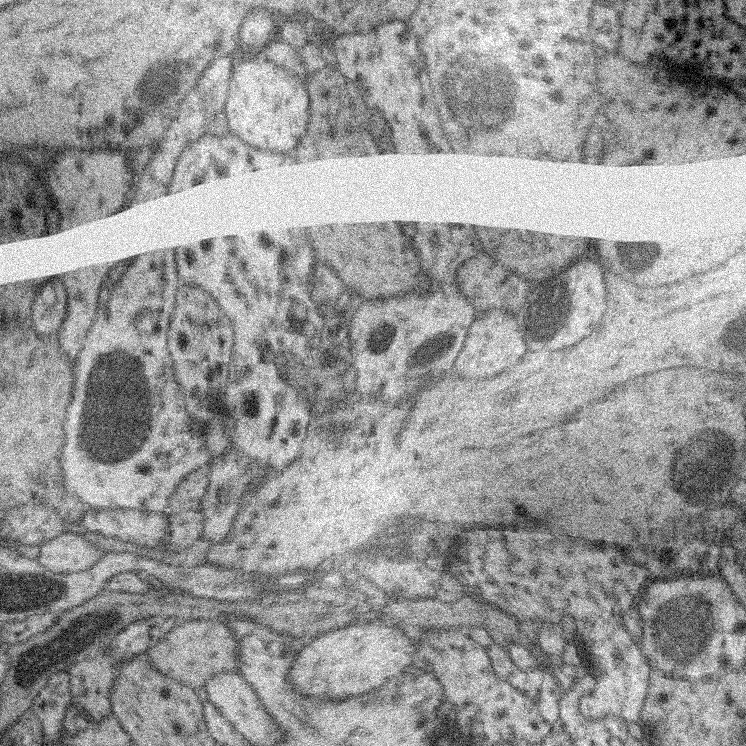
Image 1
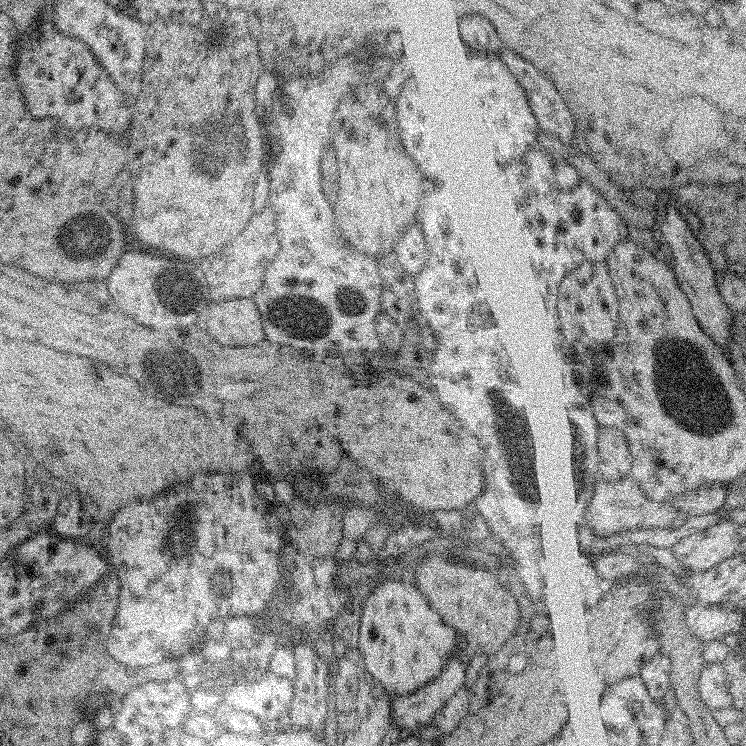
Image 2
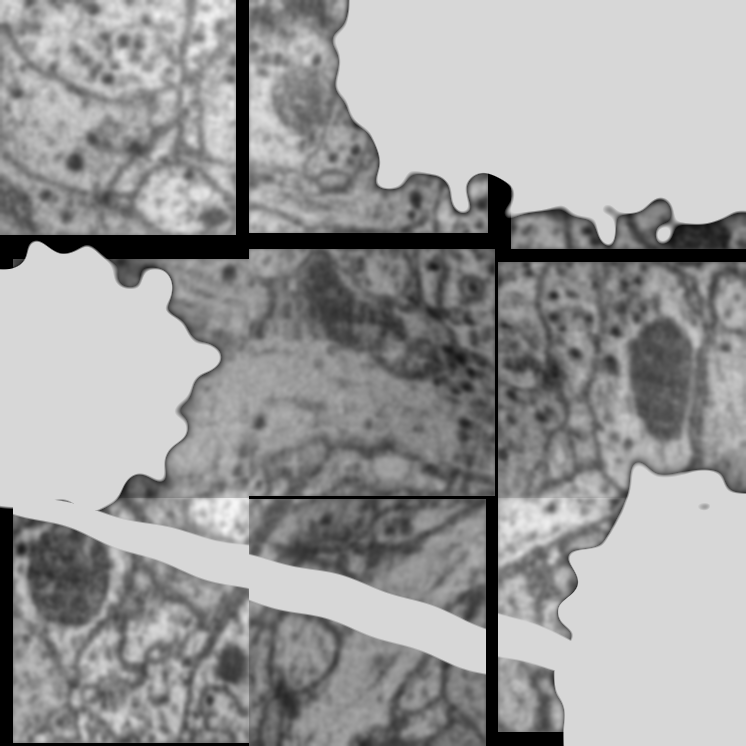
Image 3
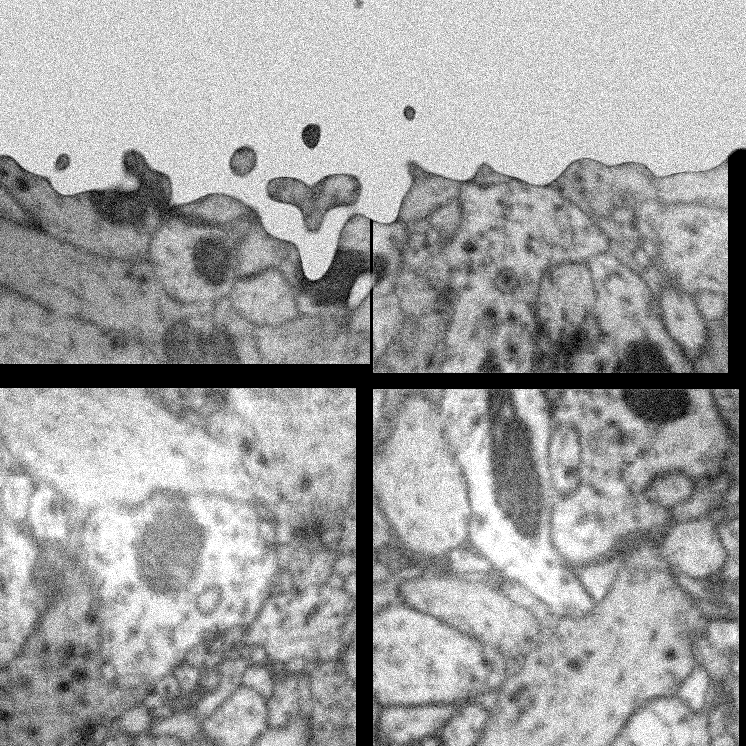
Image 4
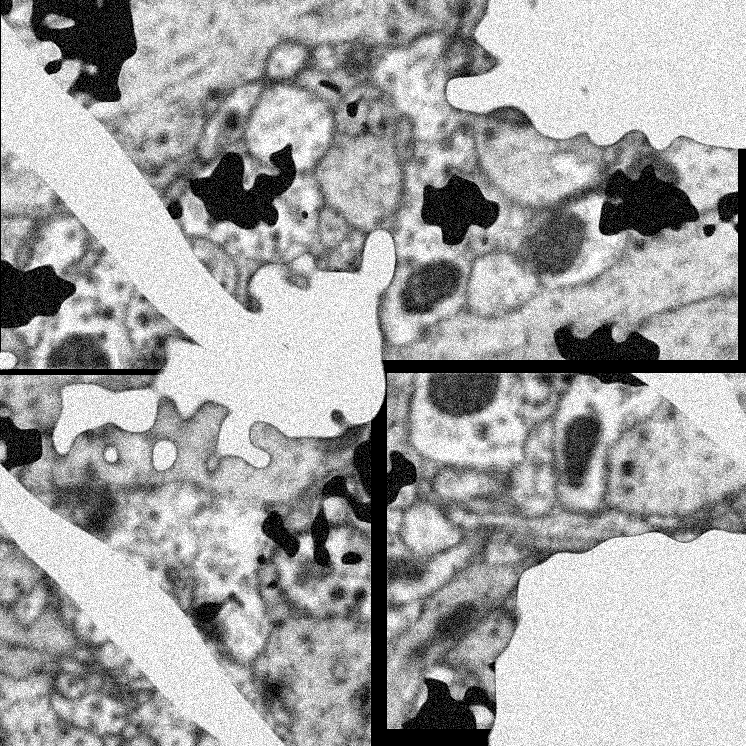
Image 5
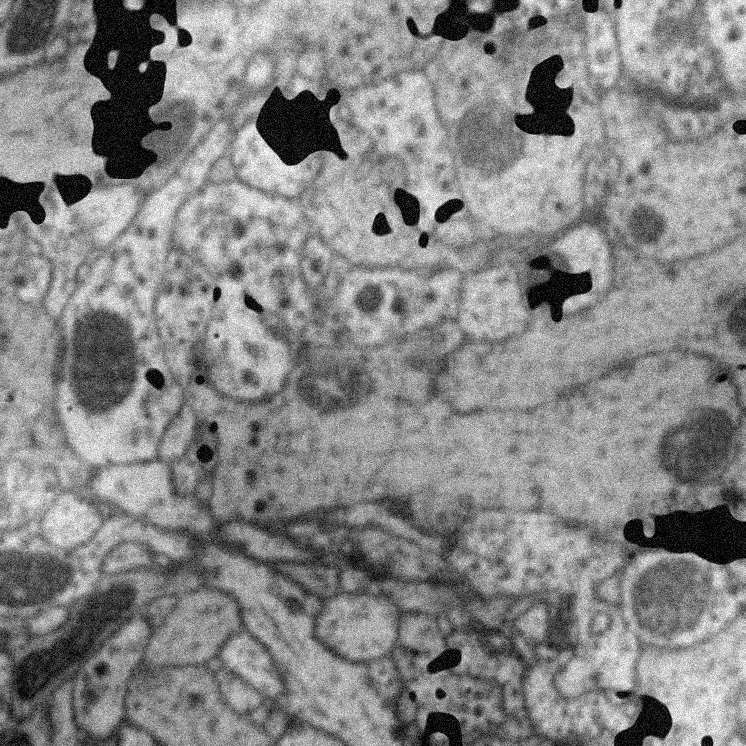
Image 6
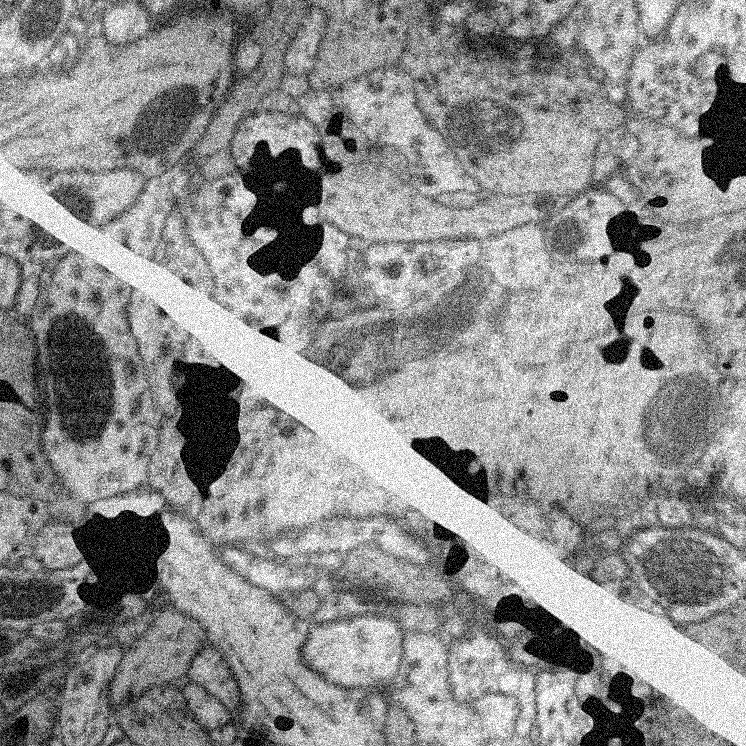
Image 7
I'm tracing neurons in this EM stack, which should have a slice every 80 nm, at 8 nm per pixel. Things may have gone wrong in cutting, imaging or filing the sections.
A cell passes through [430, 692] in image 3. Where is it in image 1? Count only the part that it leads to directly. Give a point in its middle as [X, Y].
[230, 694]

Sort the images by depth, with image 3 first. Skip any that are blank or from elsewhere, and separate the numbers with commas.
3, 7, 6, 1, 5, 2, 4

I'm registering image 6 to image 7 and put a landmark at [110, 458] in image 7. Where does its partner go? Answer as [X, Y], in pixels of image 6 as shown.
[126, 422]

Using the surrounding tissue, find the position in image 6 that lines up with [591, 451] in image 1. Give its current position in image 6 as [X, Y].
[600, 428]

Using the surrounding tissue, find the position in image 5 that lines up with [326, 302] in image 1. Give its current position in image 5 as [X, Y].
[332, 245]

